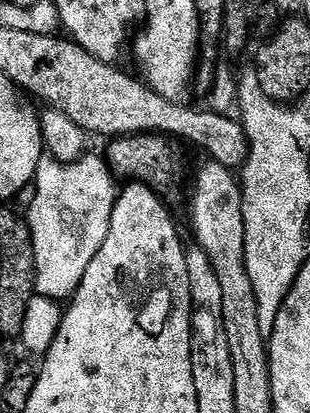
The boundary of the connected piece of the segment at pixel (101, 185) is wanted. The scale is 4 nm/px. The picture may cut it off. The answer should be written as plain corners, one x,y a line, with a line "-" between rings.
89,152
74,162
42,157
32,187
33,203
27,213
35,248
37,294
40,297
69,300
79,288
87,272
87,264
95,260
95,252
103,248
103,240
107,240
107,232
111,228
111,212
119,193
113,182
115,175
102,155
100,158

